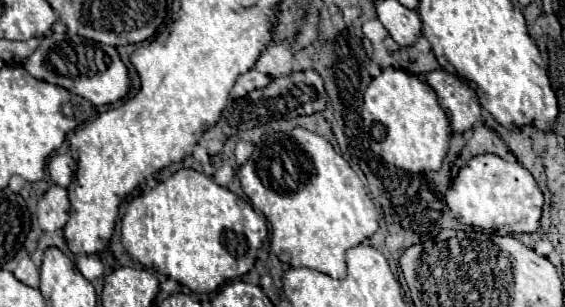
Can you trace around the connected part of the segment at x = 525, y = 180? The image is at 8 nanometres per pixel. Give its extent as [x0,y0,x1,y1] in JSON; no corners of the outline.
[445,155,543,235]

